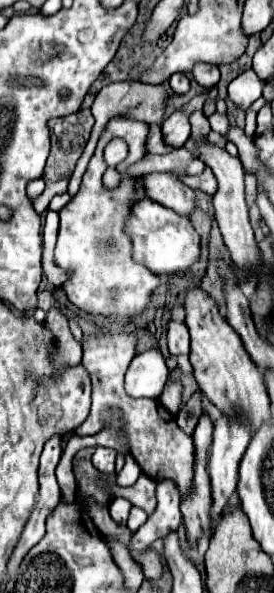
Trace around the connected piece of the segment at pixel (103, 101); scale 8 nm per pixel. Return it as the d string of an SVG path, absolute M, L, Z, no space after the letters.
M121 81L121 83L111 83L107 87L103 87L97 95L95 95L95 101L93 101L93 117L95 117L95 125L93 125L93 131L91 131L91 137L87 141L87 147L83 151L83 155L79 157L77 161L77 167L71 175L71 181L69 181L69 193L77 193L79 191L79 185L81 185L81 177L87 169L87 163L95 151L95 145L99 141L99 135L101 131L105 129L107 121L117 117L117 115L123 115L123 117L133 117L137 121L145 121L145 123L155 123L155 125L161 125L163 123L163 117L165 117L165 107L167 107L167 87L165 85L143 85L139 81Z

